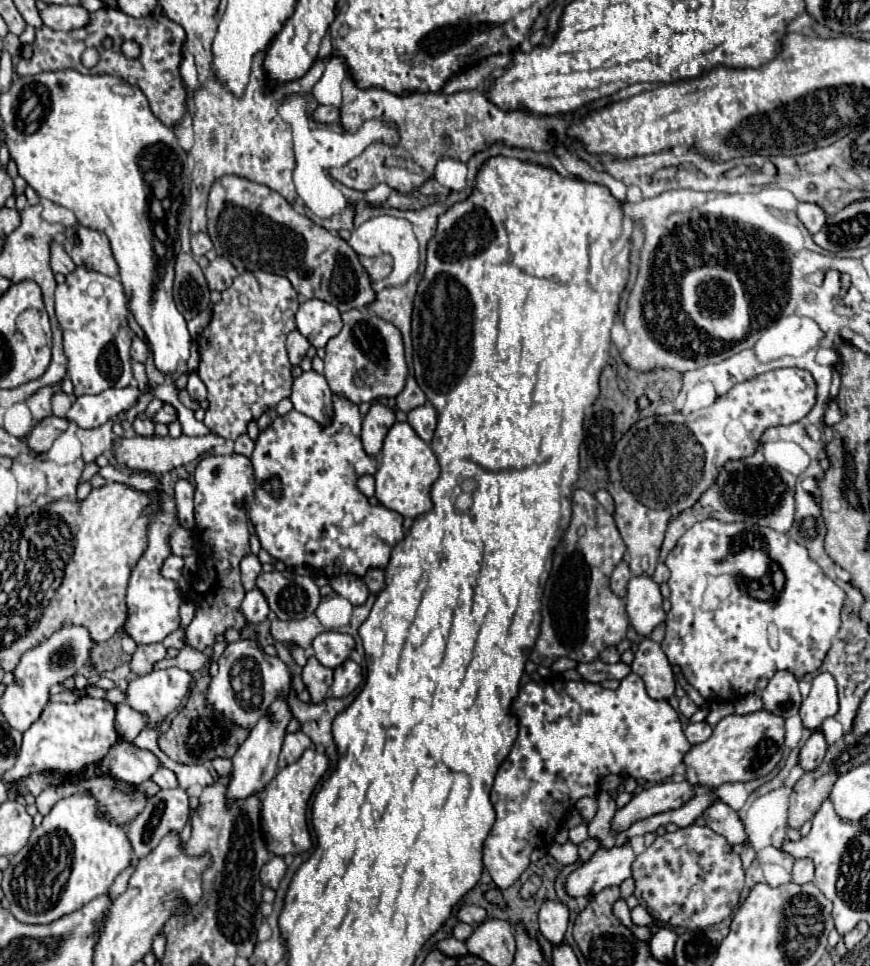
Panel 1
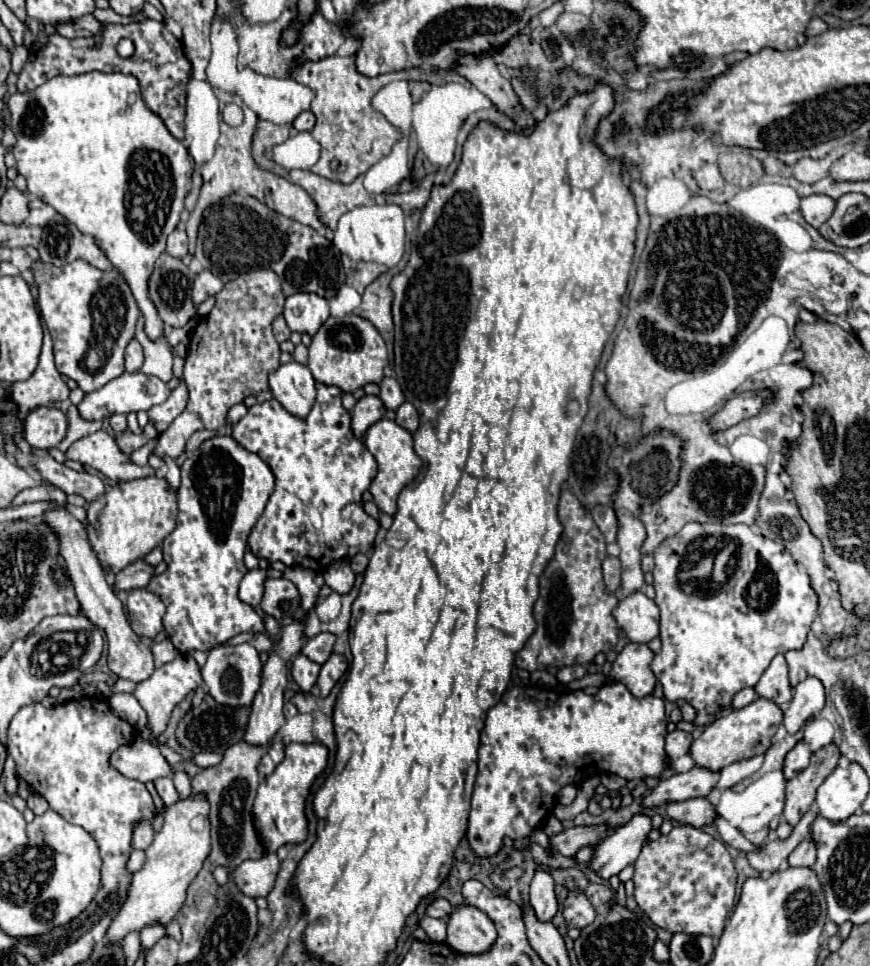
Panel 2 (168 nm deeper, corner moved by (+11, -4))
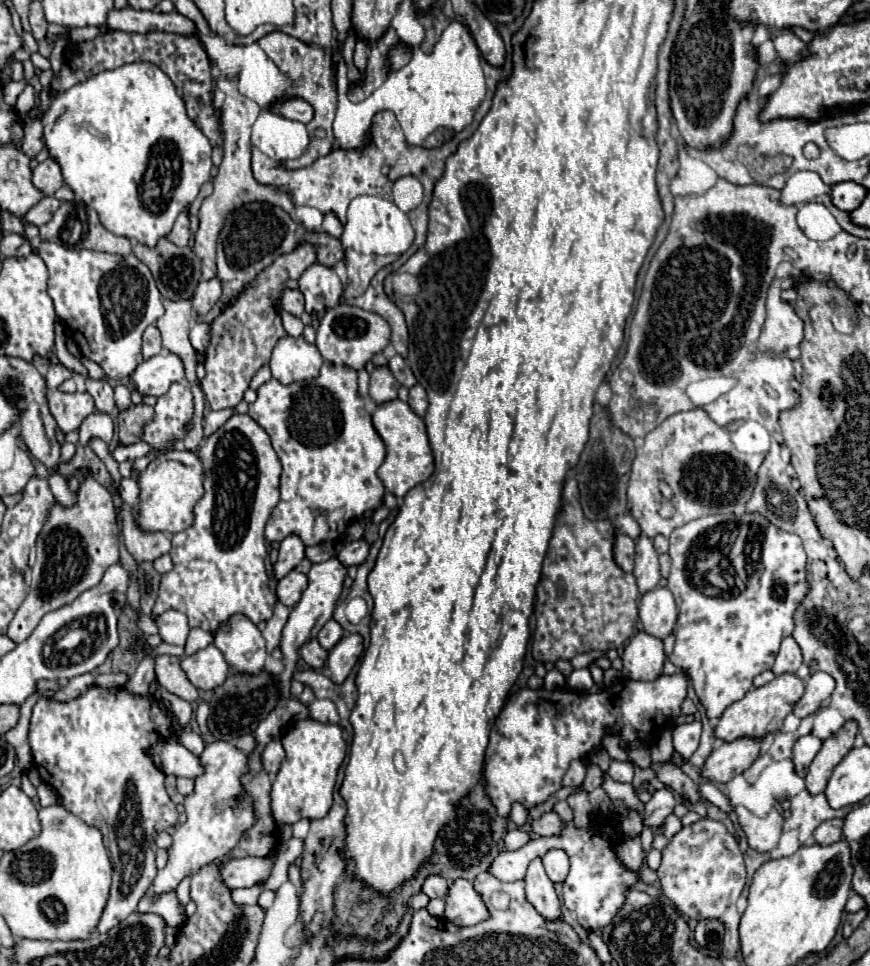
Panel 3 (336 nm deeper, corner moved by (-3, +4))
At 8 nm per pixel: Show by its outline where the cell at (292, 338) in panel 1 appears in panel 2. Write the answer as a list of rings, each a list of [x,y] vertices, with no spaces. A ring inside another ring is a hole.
[[[282,316],[274,320],[274,338],[276,338],[280,344],[286,342],[286,340],[290,340],[290,330],[288,330],[288,326],[286,326],[286,322],[284,322]]]

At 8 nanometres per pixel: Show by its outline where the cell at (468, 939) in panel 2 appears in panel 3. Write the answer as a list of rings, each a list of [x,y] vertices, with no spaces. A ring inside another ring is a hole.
[[[454,880],[448,886],[448,896],[444,898],[446,912],[444,918],[456,926],[474,926],[488,918],[488,910],[468,880]]]

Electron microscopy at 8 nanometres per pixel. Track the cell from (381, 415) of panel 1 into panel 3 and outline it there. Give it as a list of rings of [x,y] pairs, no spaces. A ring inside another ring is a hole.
[[[376,366],[370,374],[370,396],[376,404],[394,400],[398,396],[398,382],[388,366]]]

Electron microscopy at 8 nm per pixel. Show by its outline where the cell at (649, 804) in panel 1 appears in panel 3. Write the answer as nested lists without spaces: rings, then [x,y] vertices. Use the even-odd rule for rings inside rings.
[[[742,736],[732,742],[726,742],[708,756],[702,774],[710,780],[726,784],[754,764],[754,760],[760,754],[760,748],[762,748],[762,738]]]

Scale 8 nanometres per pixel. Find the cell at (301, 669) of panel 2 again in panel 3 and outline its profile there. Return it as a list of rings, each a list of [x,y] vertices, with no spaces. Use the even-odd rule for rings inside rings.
[[[316,638],[308,640],[306,644],[300,646],[300,656],[304,658],[304,662],[310,666],[310,668],[320,668],[324,664],[324,660],[328,658],[328,652],[318,644]]]

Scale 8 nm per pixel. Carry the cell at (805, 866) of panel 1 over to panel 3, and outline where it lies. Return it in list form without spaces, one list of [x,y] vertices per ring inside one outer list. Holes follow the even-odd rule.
[[[832,818],[832,820],[826,820],[824,824],[820,824],[814,832],[816,844],[828,846],[832,842],[838,842],[842,838],[842,826],[844,826],[842,818]]]

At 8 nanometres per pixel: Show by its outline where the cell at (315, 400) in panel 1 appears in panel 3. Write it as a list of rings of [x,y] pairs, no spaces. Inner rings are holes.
[[[304,336],[280,338],[270,358],[272,376],[282,384],[316,378],[320,366],[322,366],[322,356],[318,348],[314,344],[308,344]]]

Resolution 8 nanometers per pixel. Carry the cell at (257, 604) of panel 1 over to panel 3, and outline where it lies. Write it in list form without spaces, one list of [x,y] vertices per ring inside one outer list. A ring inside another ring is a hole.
[[[290,534],[280,542],[280,554],[278,554],[278,562],[274,564],[274,576],[282,578],[286,576],[290,570],[294,570],[302,558],[304,558],[304,542],[300,540],[300,536]]]

